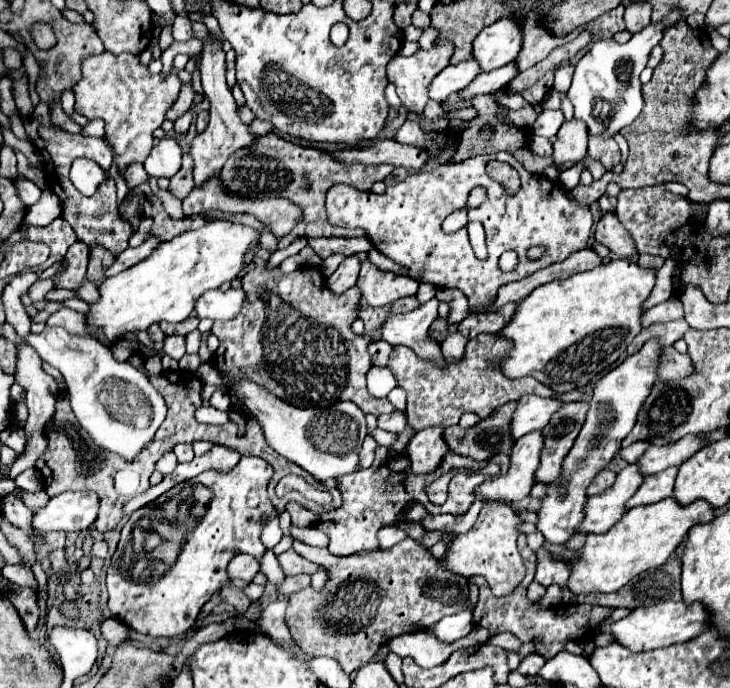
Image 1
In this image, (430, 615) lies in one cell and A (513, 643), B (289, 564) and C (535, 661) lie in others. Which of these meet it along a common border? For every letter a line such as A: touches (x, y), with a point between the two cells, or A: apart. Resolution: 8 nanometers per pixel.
A: apart
B: touches (305, 558)
C: apart

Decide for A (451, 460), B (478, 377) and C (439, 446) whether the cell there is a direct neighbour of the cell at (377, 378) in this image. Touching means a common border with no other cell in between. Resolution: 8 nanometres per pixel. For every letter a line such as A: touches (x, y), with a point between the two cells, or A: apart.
A: apart
B: touches (393, 375)
C: apart

